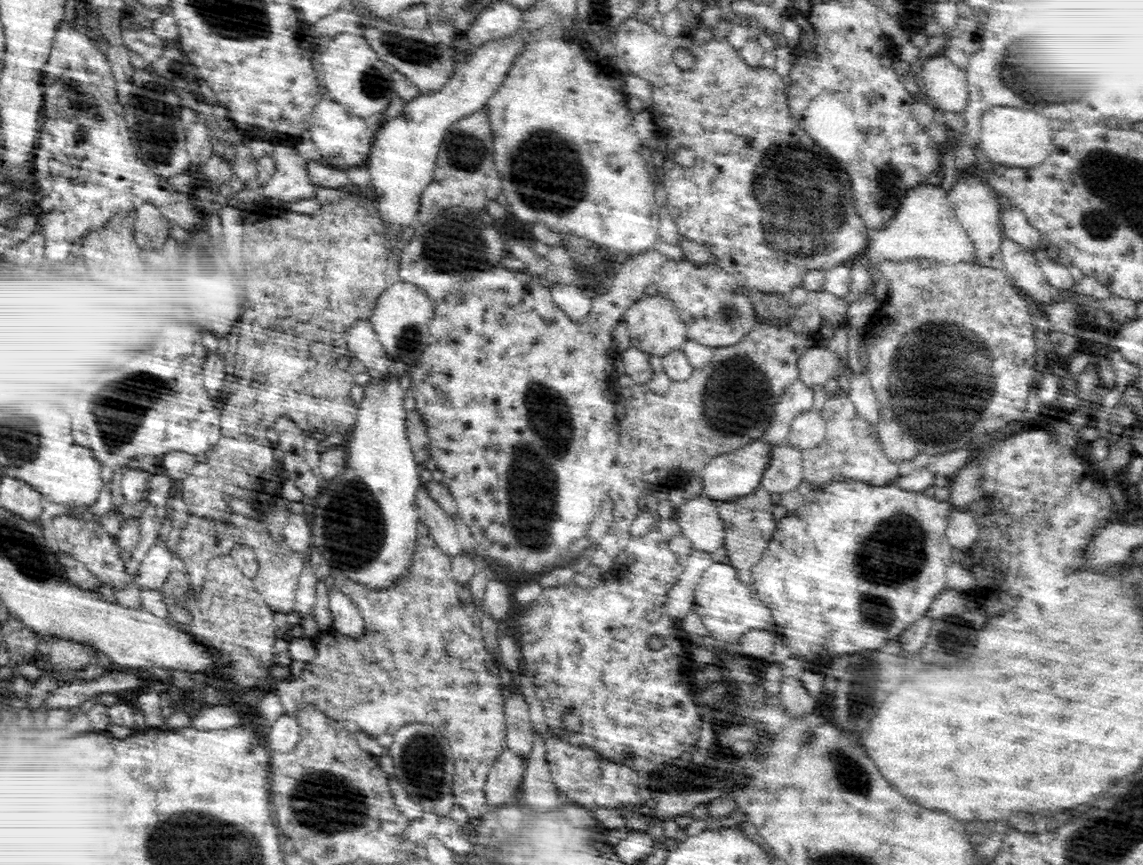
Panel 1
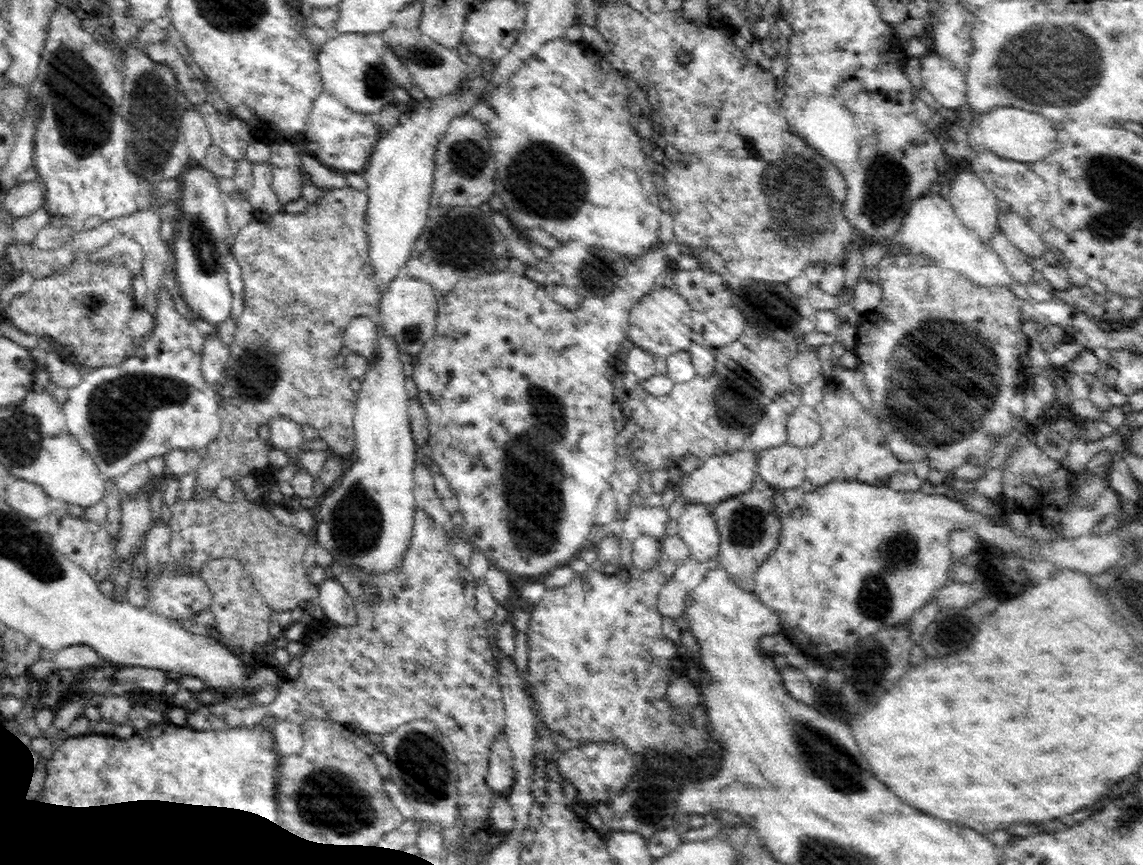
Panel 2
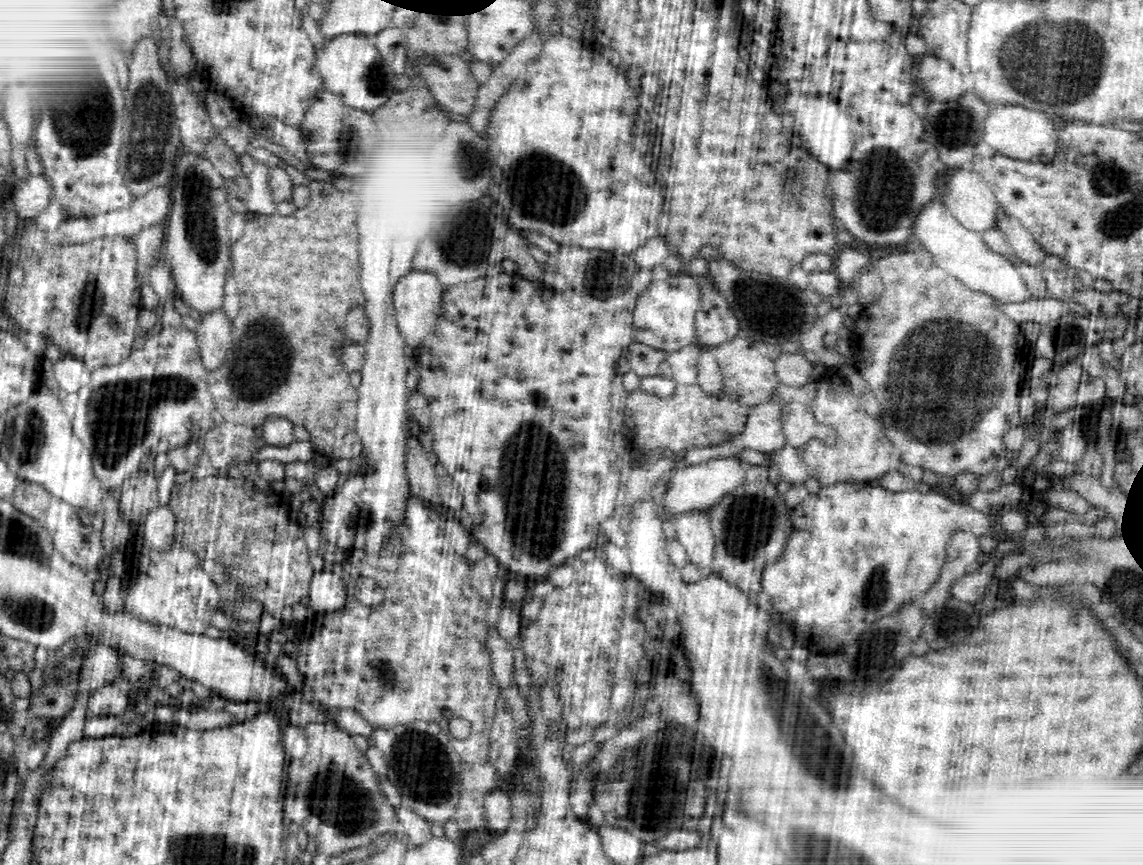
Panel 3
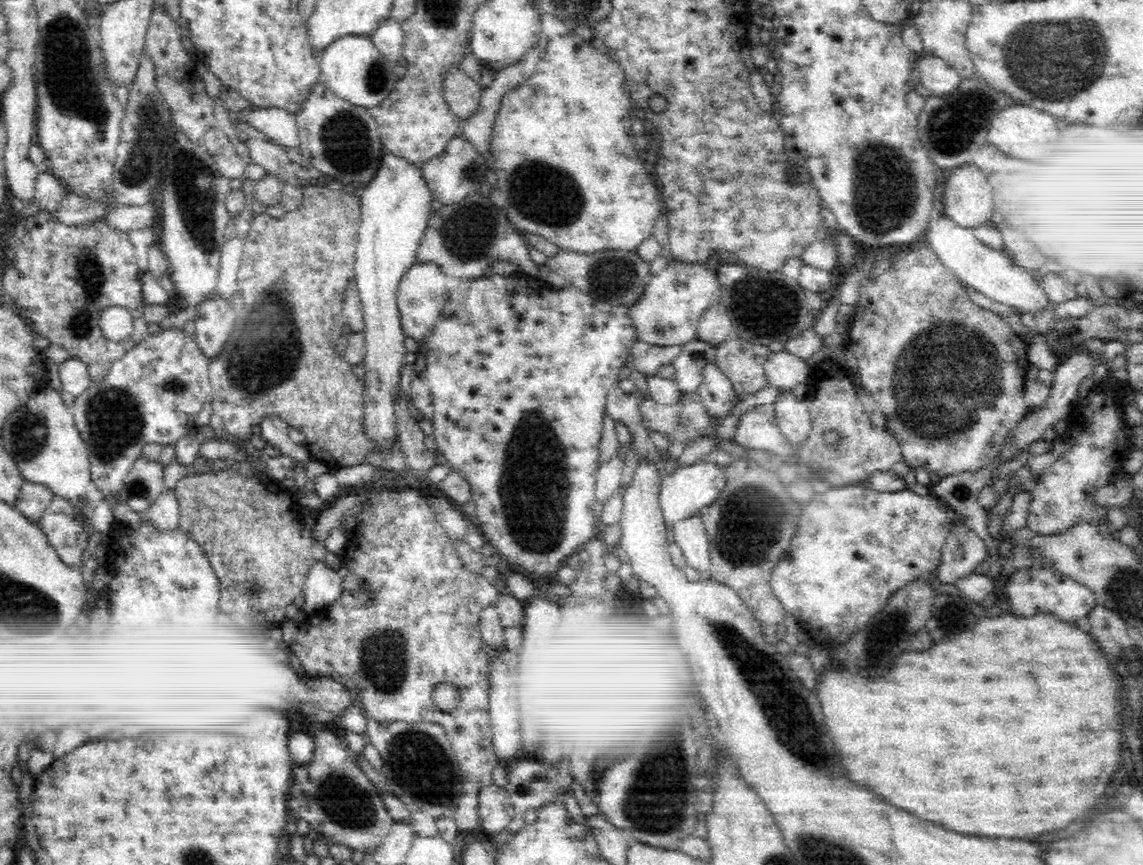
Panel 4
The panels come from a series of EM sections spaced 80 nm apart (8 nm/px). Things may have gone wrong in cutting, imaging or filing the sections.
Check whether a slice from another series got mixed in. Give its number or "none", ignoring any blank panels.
none

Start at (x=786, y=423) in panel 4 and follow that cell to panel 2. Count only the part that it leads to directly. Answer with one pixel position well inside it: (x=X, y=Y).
(x=804, y=429)

